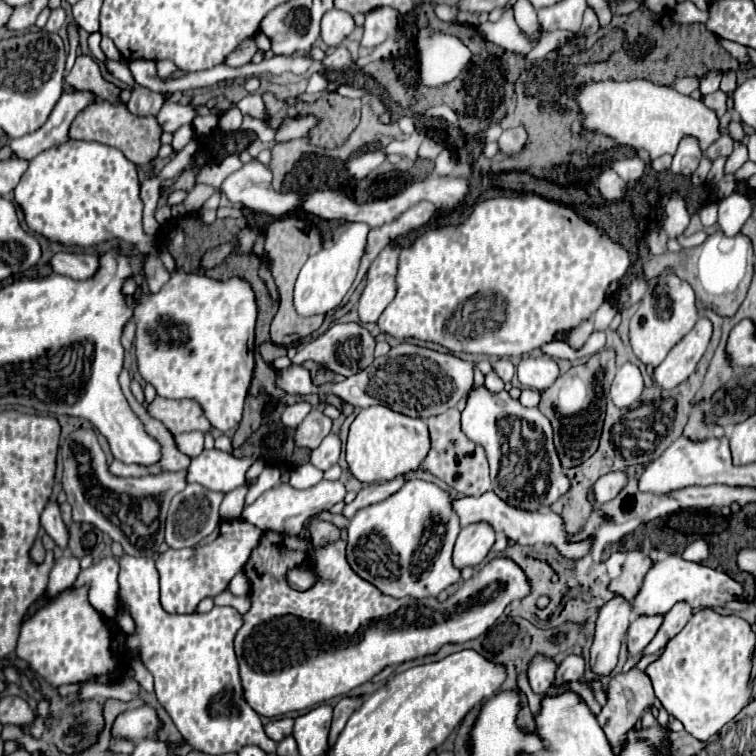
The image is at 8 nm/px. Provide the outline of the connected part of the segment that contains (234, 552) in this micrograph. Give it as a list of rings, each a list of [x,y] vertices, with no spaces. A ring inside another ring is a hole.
[[[244,520],[222,522],[222,528],[214,540],[202,540],[194,548],[166,550],[156,560],[160,574],[160,604],[168,614],[194,614],[204,598],[214,598],[228,588],[228,582],[250,560],[252,550],[258,546],[262,530]]]

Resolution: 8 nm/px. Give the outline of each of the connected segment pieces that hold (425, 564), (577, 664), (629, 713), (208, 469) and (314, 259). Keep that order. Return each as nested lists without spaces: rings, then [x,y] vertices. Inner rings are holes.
[[[408,480],[390,498],[358,510],[348,526],[350,568],[392,598],[438,596],[460,580],[460,570],[452,564],[452,550],[460,534],[452,502],[450,492],[434,482]]]
[[[570,654],[566,660],[562,660],[556,676],[556,684],[568,682],[568,680],[580,680],[586,674],[586,660],[580,654]]]
[[[634,668],[634,672],[630,670],[630,672],[616,674],[610,680],[610,684],[608,684],[606,698],[608,698],[608,702],[602,706],[602,710],[598,714],[598,722],[602,724],[610,744],[614,748],[614,752],[618,752],[618,748],[622,748],[622,744],[624,744],[626,732],[638,724],[644,708],[652,706],[652,702],[654,702],[654,692],[652,692],[650,678],[642,670],[638,670],[638,668]],[[632,684],[634,684],[634,688],[632,688]]]
[[[204,450],[200,456],[192,458],[186,468],[186,482],[202,484],[208,490],[230,492],[246,482],[246,468],[252,458],[234,458],[228,452]]]
[[[354,222],[338,238],[338,242],[334,242],[332,248],[322,248],[318,254],[314,254],[306,260],[306,264],[302,266],[302,270],[298,274],[296,286],[294,286],[294,308],[300,316],[328,314],[330,310],[334,310],[342,304],[344,296],[350,292],[350,288],[356,280],[360,258],[362,258],[364,246],[366,246],[368,230],[370,230],[368,224]]]

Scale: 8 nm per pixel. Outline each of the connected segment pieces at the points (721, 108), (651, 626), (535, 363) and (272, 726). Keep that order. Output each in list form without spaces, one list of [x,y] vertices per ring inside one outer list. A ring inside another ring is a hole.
[[[712,92],[704,96],[704,104],[712,110],[716,110],[718,114],[726,114],[726,94],[724,92]]]
[[[660,614],[656,616],[638,616],[634,618],[634,622],[630,624],[628,628],[628,636],[626,636],[626,642],[628,642],[628,652],[632,656],[640,654],[648,644],[650,640],[656,636],[660,624],[662,624],[662,618]]]
[[[538,356],[538,358],[522,358],[518,364],[518,380],[526,388],[534,390],[546,390],[554,384],[558,378],[558,364],[548,358],[548,356]]]
[[[274,718],[264,728],[266,728],[266,734],[272,740],[280,742],[282,738],[286,738],[286,736],[292,734],[292,726],[294,726],[294,720],[292,718]]]

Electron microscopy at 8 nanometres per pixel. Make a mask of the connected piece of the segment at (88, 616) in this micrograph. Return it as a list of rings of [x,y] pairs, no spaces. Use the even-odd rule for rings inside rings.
[[[80,586],[60,592],[22,624],[16,656],[26,660],[52,686],[78,684],[94,678],[98,684],[114,684],[128,670],[112,650],[112,624],[90,604],[88,590],[90,586]]]

